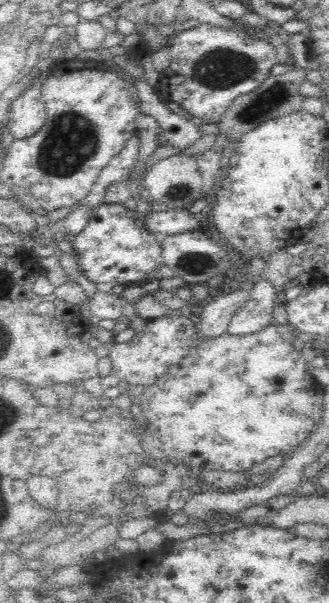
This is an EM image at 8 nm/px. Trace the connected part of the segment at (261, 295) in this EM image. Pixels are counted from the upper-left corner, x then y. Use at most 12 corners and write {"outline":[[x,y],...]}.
{"outline":[[261,277],[227,327],[259,333],[280,317],[273,283]]}

